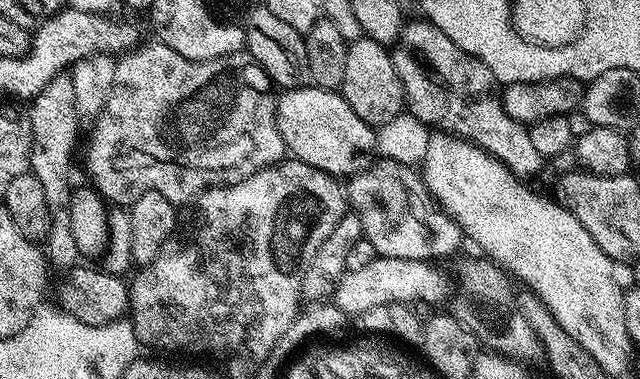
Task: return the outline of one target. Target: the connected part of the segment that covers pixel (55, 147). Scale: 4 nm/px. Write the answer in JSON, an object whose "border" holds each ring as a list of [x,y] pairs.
{"border":[[[70,76],[54,77],[36,95],[30,98],[31,113],[31,168],[30,173],[41,183],[41,195],[47,208],[47,235],[42,238],[43,256],[50,268],[70,271],[80,264],[81,254],[77,239],[73,239],[73,227],[69,223],[71,206],[71,156],[75,153],[75,135],[78,133],[80,115],[73,103],[73,83]]]}

